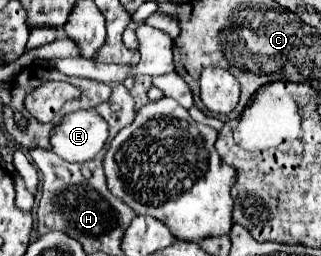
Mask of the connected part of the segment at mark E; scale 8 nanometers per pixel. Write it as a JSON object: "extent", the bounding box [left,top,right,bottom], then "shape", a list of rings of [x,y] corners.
{"extent":[52,111,108,163],"shape":[[[94,111],[68,113],[52,131],[52,151],[70,163],[94,159],[108,141],[108,123]]]}

